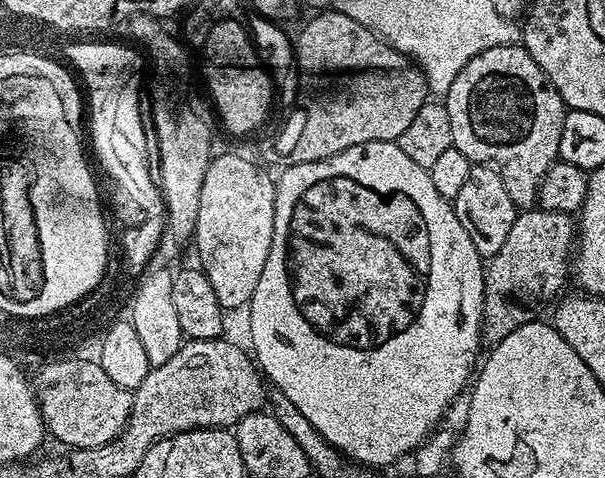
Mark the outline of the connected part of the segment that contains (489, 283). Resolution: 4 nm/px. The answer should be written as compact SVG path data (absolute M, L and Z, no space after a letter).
M536 206L517 215L505 244L498 249L498 254L491 256L484 269L482 340L485 345L502 342L502 338L514 334L518 326L526 326L537 319L544 304L557 299L556 291L563 286L567 276L569 279L577 239L577 225L567 212Z

